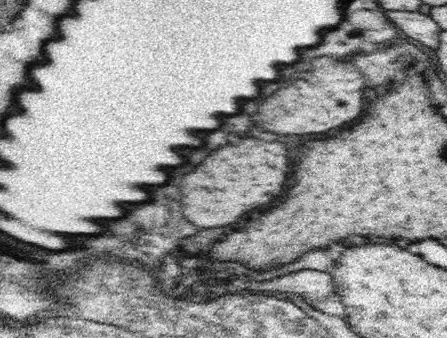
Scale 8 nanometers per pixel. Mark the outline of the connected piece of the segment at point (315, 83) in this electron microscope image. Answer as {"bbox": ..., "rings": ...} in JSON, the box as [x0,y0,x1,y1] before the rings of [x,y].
{"bbox":[260,58,366,134],"rings":[[[322,58],[312,62],[312,70],[304,72],[304,80],[278,90],[272,100],[260,106],[260,124],[266,132],[276,134],[322,134],[338,128],[358,116],[364,110],[366,81],[360,69],[352,62],[336,62],[334,58]]]}

